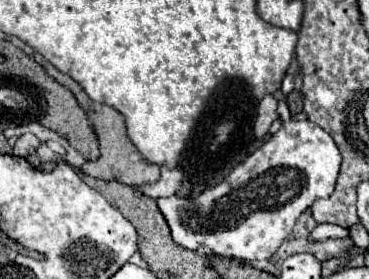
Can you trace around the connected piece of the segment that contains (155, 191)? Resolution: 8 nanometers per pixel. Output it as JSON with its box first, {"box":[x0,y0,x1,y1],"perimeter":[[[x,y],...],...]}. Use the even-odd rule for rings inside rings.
{"box":[138,165,184,199],"perimeter":[[[164,165],[160,181],[154,183],[154,185],[142,185],[142,187],[138,187],[138,191],[148,195],[148,197],[154,197],[154,199],[170,197],[170,195],[174,195],[180,189],[182,179],[184,179],[182,171],[176,171],[176,169],[170,169],[170,167]]]}

